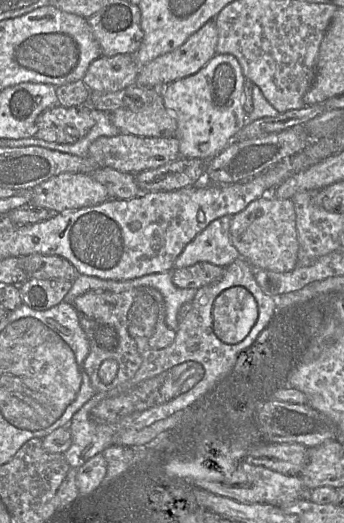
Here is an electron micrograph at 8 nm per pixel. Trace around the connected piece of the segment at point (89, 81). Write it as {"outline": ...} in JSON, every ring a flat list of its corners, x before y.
{"outline":[[101,55,90,64,82,81,91,92,116,92,136,84,139,68,134,55]]}

